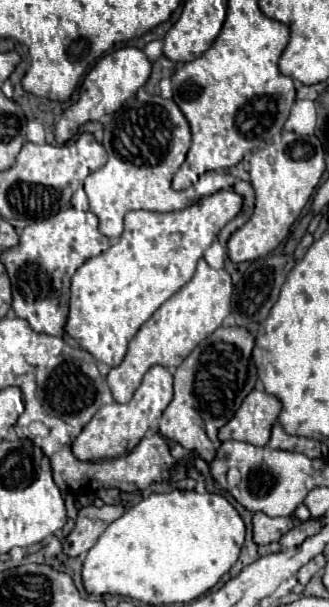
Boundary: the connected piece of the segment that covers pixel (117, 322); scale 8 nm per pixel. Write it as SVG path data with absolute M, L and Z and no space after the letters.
M217 191L203 197L183 211L171 213L153 213L153 211L129 211L125 215L125 231L119 241L109 247L105 253L87 259L71 277L71 299L69 315L65 323L65 333L75 339L83 349L87 349L99 363L117 367L125 353L127 345L139 327L185 283L191 281L197 261L203 257L203 251L213 243L217 233L241 211L243 197L235 191Z

